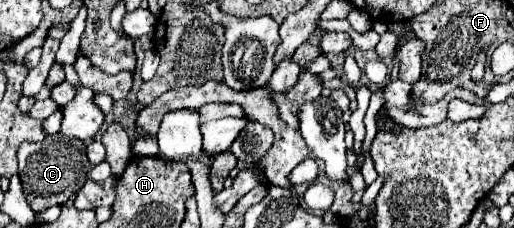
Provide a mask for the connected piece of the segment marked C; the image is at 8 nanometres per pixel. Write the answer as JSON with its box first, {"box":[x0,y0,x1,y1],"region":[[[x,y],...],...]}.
{"box":[19,133,91,211],"region":[[[61,133],[49,135],[39,143],[23,143],[19,147],[19,177],[27,203],[33,211],[45,211],[53,205],[65,205],[69,195],[79,191],[87,181],[91,163],[85,155],[85,143],[73,137],[63,137]]]}

